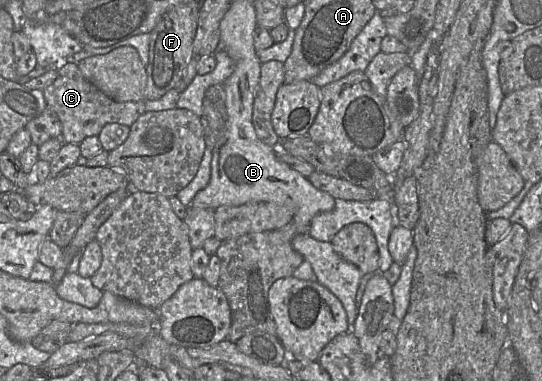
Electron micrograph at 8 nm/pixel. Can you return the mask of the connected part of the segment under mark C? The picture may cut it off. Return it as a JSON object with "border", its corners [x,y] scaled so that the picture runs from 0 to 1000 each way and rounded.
{"border":[[[127,163],[105,181],[105,205],[77,241],[87,281],[101,294],[114,325],[118,375],[146,381],[162,360],[181,360],[190,333],[205,323],[240,333],[269,294],[268,265],[210,265],[155,205],[142,168]]]}

